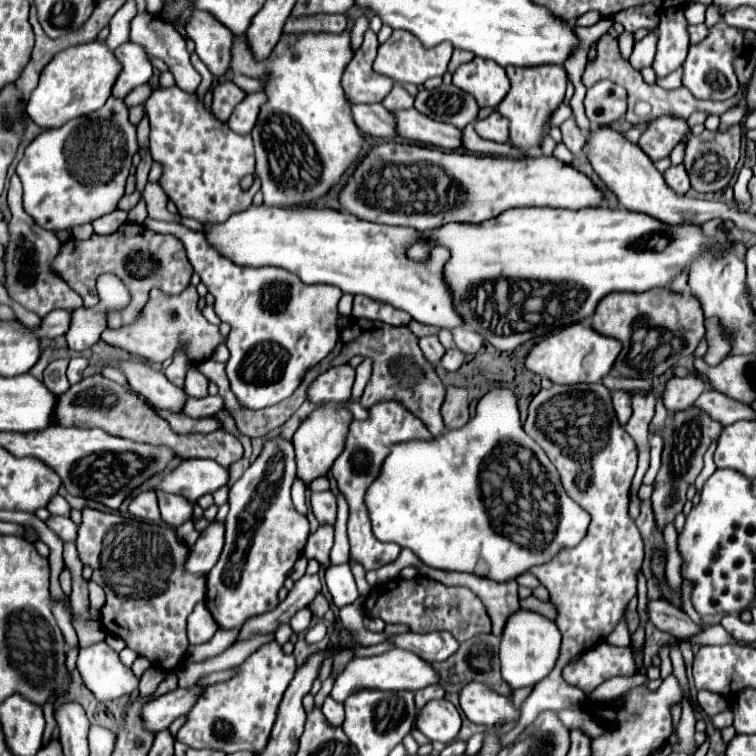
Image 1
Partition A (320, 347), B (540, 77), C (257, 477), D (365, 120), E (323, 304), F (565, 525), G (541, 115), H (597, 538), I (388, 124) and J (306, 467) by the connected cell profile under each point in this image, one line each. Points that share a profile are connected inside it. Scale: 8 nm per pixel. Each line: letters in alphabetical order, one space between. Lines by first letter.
A E
B G
C
D I
F
H
J

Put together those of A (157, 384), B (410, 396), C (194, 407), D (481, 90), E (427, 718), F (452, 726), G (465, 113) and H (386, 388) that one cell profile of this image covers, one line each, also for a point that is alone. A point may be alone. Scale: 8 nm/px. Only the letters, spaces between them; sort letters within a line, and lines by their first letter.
A
B H
C
D
E F
G

